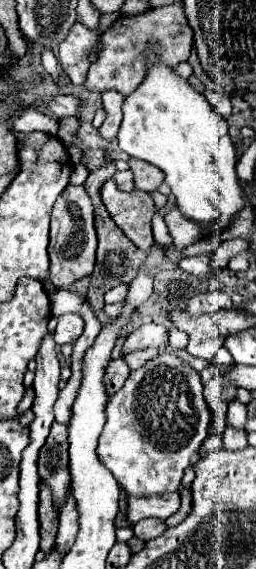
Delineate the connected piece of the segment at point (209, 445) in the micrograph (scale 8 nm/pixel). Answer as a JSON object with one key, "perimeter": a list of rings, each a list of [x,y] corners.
{"perimeter":[[[210,433],[210,435],[208,435],[208,439],[204,439],[204,443],[202,443],[202,447],[200,447],[200,455],[206,455],[206,453],[212,453],[212,451],[220,449],[220,443],[222,443],[220,435]]]}

